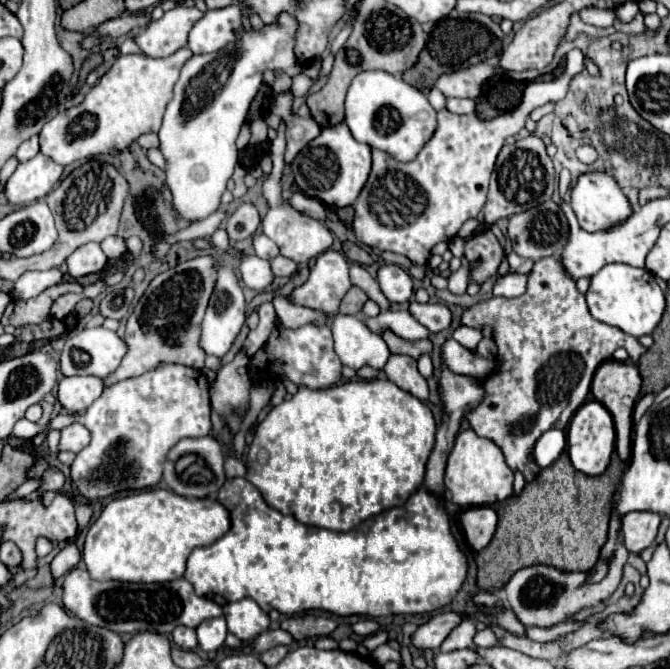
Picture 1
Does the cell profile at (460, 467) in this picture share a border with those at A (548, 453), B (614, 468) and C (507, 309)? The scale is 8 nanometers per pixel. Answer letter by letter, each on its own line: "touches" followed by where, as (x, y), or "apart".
A: apart
B: touches (503, 501)
C: touches (496, 445)

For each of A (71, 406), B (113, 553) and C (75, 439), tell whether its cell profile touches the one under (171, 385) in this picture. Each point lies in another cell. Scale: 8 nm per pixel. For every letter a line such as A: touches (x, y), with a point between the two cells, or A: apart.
A: touches (88, 406)
B: touches (136, 490)
C: touches (88, 431)

